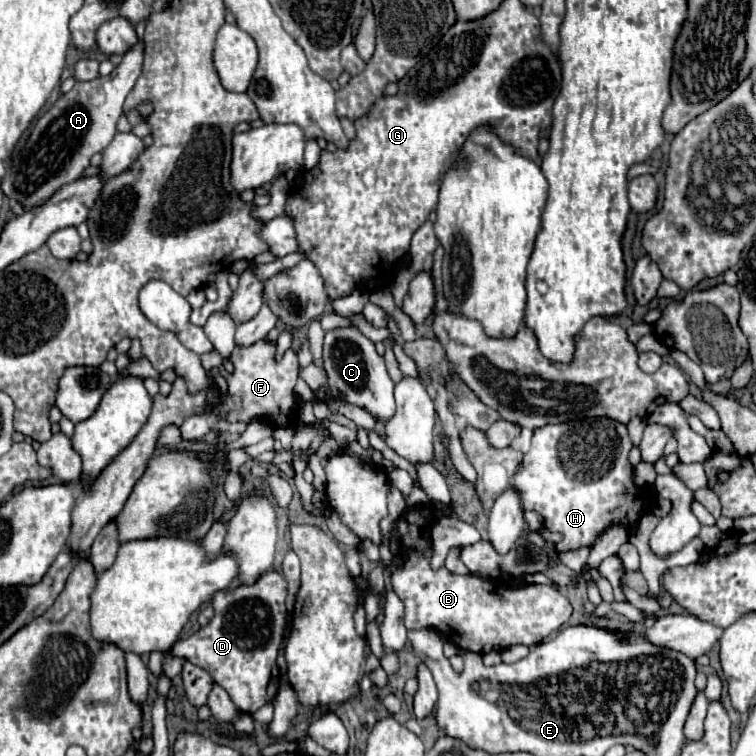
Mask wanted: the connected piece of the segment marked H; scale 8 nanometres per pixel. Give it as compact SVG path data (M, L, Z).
M606 417L544 425L534 429L532 447L524 455L524 461L520 463L512 479L512 489L520 495L522 509L536 511L538 515L542 515L546 529L562 535L562 541L556 543L558 551L594 545L596 537L610 525L634 527L638 523L640 509L644 509L644 499L648 491L634 487L634 469L628 463L630 449L632 441L628 439L626 425Z

